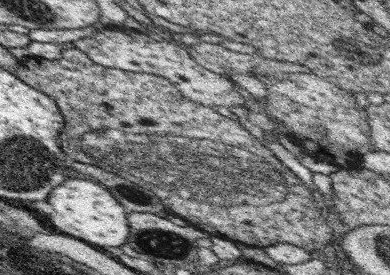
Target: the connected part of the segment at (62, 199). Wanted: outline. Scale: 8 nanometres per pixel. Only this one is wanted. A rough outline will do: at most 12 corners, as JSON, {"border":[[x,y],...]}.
{"border":[[68,179],[50,193],[54,227],[120,247],[124,207],[98,183]]}

